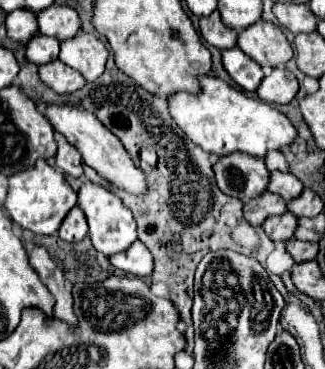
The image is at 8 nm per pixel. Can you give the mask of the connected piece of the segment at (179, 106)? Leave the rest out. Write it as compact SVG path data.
M199 76L201 90L197 94L175 92L169 100L169 114L191 142L209 154L227 156L231 152L247 152L265 158L267 150L281 150L295 140L295 128L287 116L269 104L249 98L215 76Z

